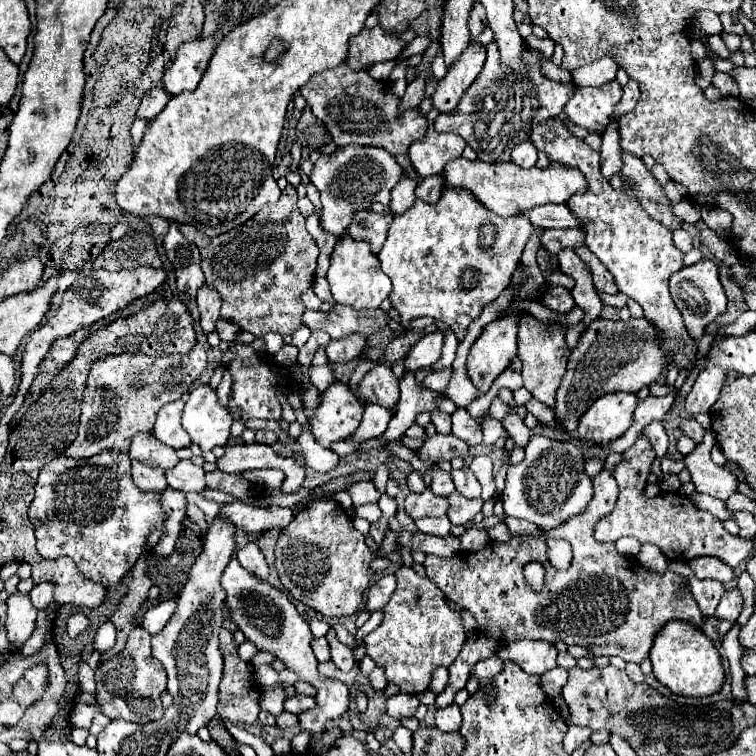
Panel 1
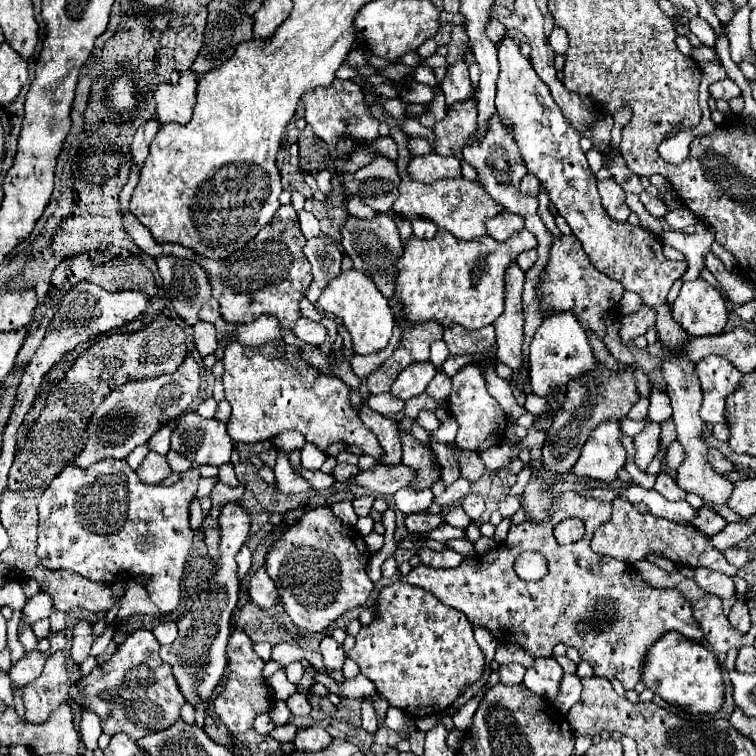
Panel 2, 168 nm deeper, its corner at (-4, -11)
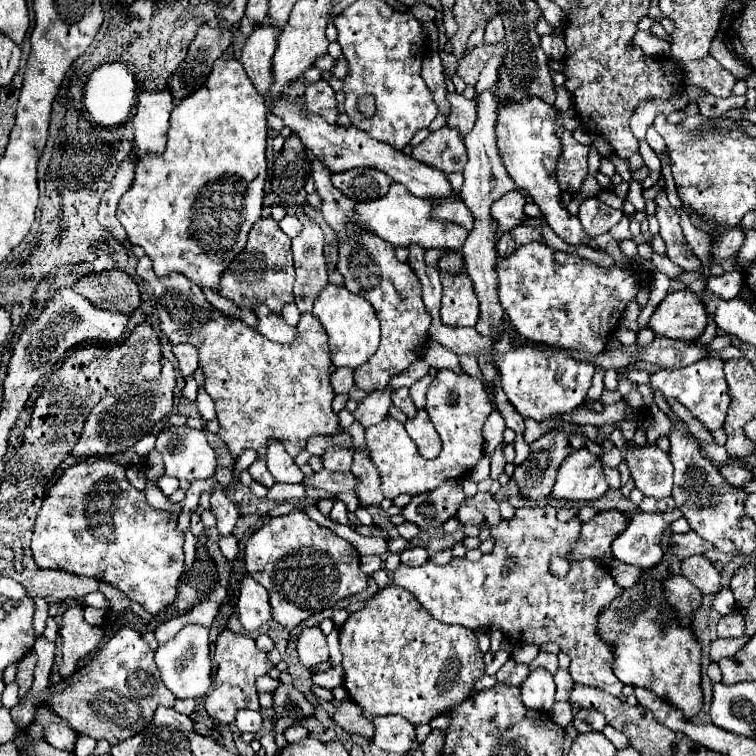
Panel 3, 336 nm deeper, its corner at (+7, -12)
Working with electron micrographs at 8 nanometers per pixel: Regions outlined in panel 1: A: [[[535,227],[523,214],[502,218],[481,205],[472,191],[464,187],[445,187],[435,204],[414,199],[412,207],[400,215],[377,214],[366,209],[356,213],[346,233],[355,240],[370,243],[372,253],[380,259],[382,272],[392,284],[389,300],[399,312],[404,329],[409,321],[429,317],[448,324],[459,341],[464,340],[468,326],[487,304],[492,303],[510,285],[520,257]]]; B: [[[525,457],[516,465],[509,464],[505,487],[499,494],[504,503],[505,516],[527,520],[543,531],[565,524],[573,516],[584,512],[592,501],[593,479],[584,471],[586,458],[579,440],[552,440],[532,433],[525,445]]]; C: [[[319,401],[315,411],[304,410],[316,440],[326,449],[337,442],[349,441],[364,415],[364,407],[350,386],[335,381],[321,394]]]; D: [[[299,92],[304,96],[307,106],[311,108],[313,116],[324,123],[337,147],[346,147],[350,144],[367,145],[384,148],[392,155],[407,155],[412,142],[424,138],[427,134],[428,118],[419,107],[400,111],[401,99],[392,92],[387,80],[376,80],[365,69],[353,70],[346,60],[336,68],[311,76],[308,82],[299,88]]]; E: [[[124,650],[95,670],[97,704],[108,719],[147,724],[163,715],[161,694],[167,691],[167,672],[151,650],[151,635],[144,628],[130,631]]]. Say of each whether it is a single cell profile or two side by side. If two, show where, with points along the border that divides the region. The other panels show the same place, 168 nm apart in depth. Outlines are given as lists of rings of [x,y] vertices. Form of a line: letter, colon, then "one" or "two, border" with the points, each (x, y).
A: two, border (393, 215), (386, 237), (379, 252), (376, 254)
B: one
C: one
D: one
E: one

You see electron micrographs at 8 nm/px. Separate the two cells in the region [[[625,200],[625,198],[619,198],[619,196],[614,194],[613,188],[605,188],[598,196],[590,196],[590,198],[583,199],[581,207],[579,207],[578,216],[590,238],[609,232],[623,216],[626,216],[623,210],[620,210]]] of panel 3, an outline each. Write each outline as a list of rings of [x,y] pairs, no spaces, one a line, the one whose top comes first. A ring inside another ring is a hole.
[[[605,188],[603,192],[598,195],[599,200],[603,200],[607,206],[611,206],[611,208],[621,209],[622,205],[625,202],[625,198],[619,198],[616,194],[614,194],[613,188]]]
[[[598,196],[583,199],[578,212],[579,220],[590,238],[609,232],[623,216],[623,210],[607,206]]]

